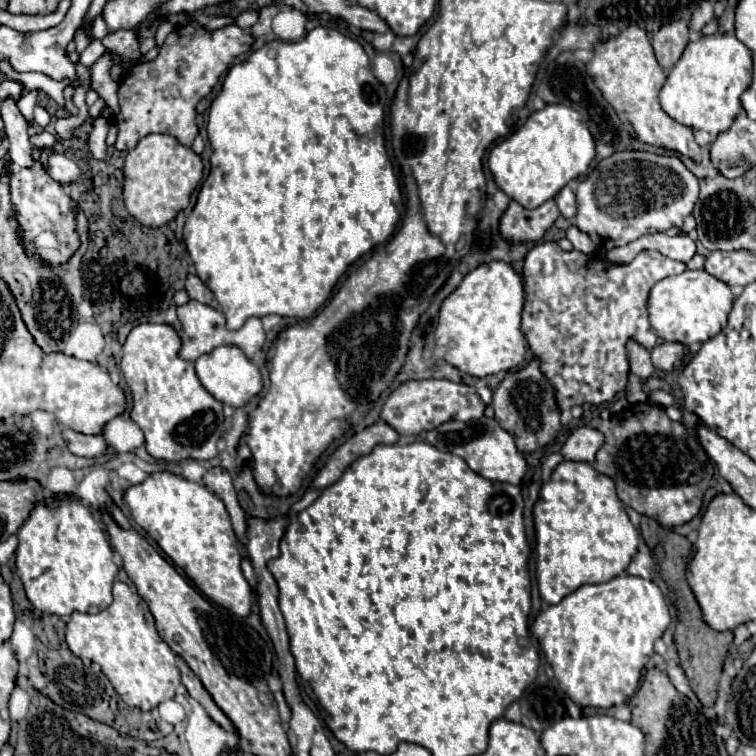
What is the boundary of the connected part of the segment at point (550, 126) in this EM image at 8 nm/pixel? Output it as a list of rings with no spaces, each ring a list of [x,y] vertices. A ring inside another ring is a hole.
[[[547,104],[489,152],[489,168],[497,186],[523,208],[537,208],[553,198],[567,182],[587,174],[595,158],[595,144],[581,114],[565,104]]]

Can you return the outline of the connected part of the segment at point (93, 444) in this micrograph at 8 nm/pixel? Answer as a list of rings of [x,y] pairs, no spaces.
[[[65,428],[63,432],[63,440],[67,442],[67,448],[75,454],[75,456],[101,456],[107,448],[103,436],[85,436],[81,432],[75,432],[75,430],[69,430]]]

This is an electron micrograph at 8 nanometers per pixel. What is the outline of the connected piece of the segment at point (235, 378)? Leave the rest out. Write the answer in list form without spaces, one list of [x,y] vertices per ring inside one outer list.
[[[219,346],[209,354],[203,354],[195,360],[195,370],[197,376],[201,380],[201,384],[223,404],[229,406],[243,406],[247,404],[253,396],[257,396],[263,388],[263,380],[261,380],[261,372],[259,368],[245,356],[245,352],[241,352],[241,348],[237,346]]]

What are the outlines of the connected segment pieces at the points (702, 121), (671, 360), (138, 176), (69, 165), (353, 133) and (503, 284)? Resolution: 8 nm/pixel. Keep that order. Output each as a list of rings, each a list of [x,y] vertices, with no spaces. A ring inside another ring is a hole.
[[[717,32],[699,36],[687,44],[683,56],[669,72],[667,82],[661,88],[661,106],[679,124],[719,134],[733,124],[741,110],[739,96],[751,84],[751,68],[751,50],[733,34]]]
[[[663,342],[661,346],[655,346],[651,350],[651,358],[653,358],[655,368],[669,372],[669,370],[673,370],[675,362],[683,358],[683,352],[685,352],[685,348],[681,344],[677,344],[677,342]]]
[[[149,134],[125,156],[123,200],[129,214],[143,226],[159,228],[189,206],[191,194],[203,178],[201,158],[187,146],[181,146],[169,134]]]
[[[53,152],[53,154],[49,156],[47,172],[49,172],[49,176],[51,176],[55,182],[59,182],[59,184],[63,184],[63,186],[67,186],[67,184],[71,184],[71,182],[77,182],[77,180],[81,178],[79,166],[77,166],[71,158],[67,158],[65,154],[57,154],[57,152]]]
[[[325,26],[313,28],[301,42],[279,42],[279,40],[269,42],[263,48],[255,50],[245,62],[235,64],[227,72],[223,80],[223,88],[215,96],[209,108],[207,136],[213,148],[211,174],[202,183],[197,204],[185,222],[183,240],[189,250],[189,256],[195,262],[197,276],[215,294],[221,312],[227,318],[229,330],[241,328],[243,322],[251,316],[277,314],[277,316],[291,316],[291,318],[311,318],[327,302],[337,280],[347,272],[347,268],[357,258],[373,250],[373,246],[385,242],[393,234],[399,222],[397,204],[401,202],[401,186],[393,172],[393,164],[385,148],[385,138],[379,128],[385,122],[385,110],[379,100],[379,92],[385,92],[385,88],[373,76],[363,46],[357,40],[343,36],[335,28],[325,28]]]
[[[495,260],[469,272],[461,286],[447,296],[439,312],[435,340],[445,350],[445,360],[477,378],[521,366],[527,350],[527,340],[521,332],[523,302],[523,278],[511,264]]]

